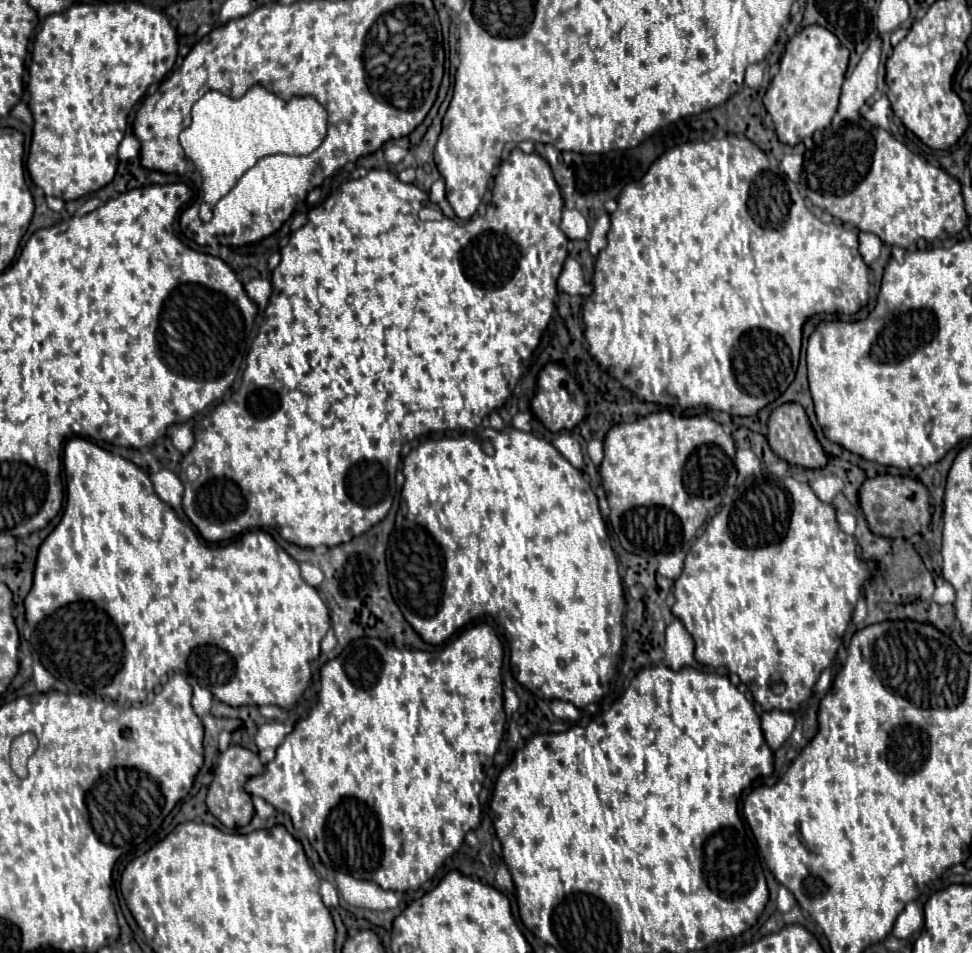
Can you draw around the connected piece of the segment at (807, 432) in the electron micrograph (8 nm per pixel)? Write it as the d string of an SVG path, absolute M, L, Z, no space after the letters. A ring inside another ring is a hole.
M784 403L780 407L776 407L772 413L770 413L770 419L768 419L768 443L772 447L772 451L786 459L790 465L802 465L802 467L808 467L808 469L820 469L828 463L828 455L824 453L822 445L818 443L810 423L808 423L808 417L806 417L806 411L800 403Z

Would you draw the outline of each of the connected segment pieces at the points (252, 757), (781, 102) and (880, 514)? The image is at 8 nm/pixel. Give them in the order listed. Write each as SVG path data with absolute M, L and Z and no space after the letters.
M230 745L226 751L222 751L218 755L218 765L214 767L214 779L208 787L208 795L206 795L206 805L210 809L210 813L228 829L240 829L244 825L250 823L252 815L254 815L254 805L252 805L252 797L244 791L244 783L254 777L260 775L264 771L264 765L260 763L258 755L242 745Z
M806 25L800 33L790 37L780 59L780 69L764 95L764 107L772 115L776 135L782 143L796 145L814 131L830 125L838 109L846 67L848 49L826 27Z
M878 475L866 479L860 487L860 507L872 533L882 537L912 537L930 523L930 495L918 479Z

